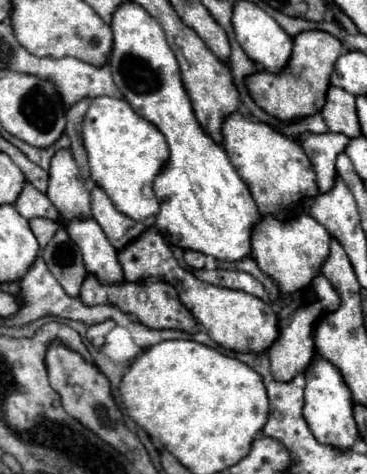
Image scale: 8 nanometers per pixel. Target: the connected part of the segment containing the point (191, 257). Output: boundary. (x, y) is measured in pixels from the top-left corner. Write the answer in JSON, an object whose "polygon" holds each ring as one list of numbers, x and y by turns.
{"polygon":[[187,250,187,252,185,252,185,262,187,262,187,266,191,266,193,270,201,270,201,268,205,266,205,254]]}

